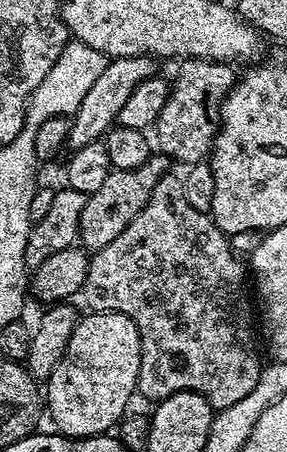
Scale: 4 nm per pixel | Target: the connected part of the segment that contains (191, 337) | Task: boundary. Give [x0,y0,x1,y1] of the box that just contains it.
[81,172,261,412]

